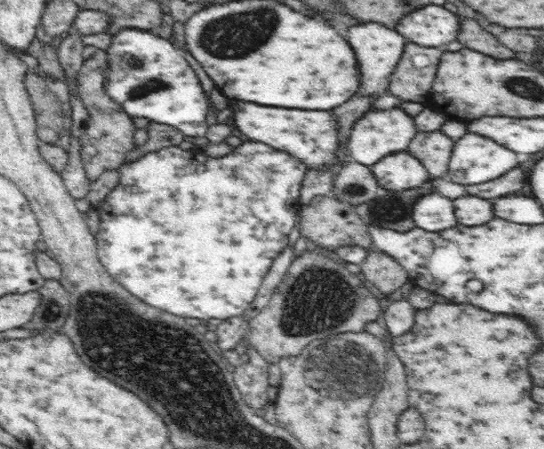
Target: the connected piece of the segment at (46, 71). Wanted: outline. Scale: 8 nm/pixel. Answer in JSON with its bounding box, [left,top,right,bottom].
[24,37,65,81]

